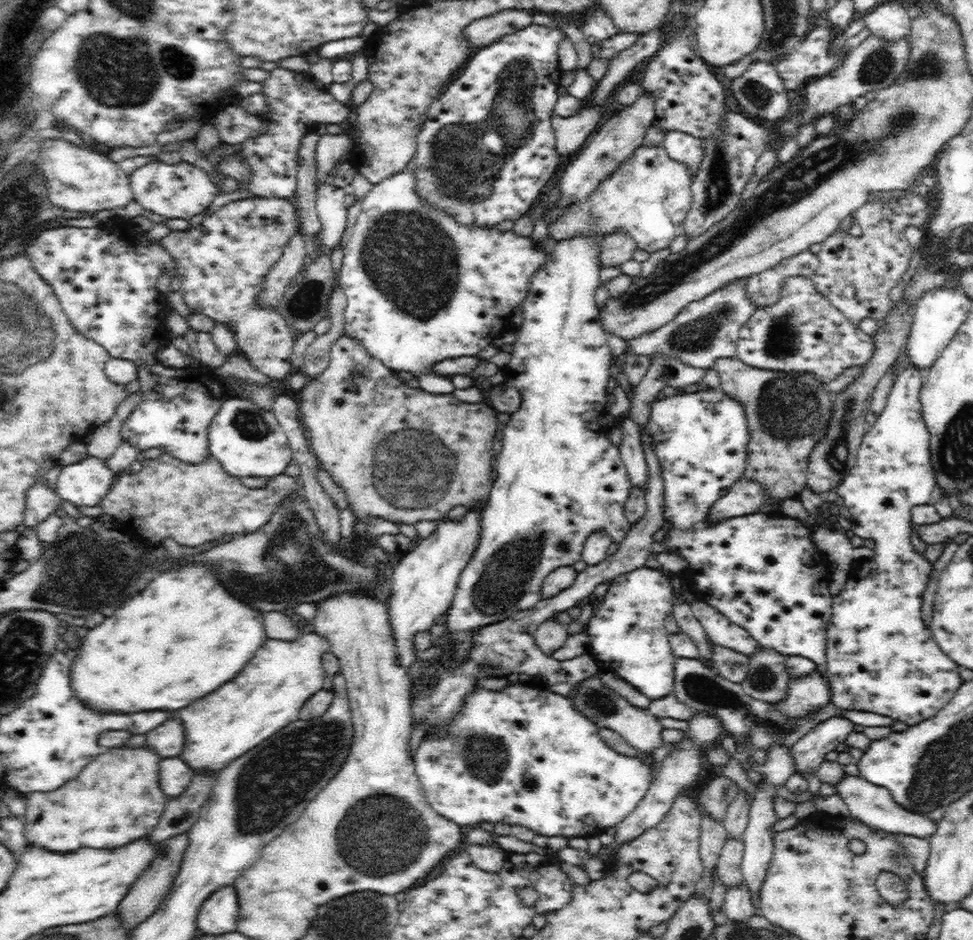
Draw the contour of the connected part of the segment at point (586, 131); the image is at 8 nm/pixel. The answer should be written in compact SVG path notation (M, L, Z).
M584 106L578 114L566 118L552 114L551 123L556 151L574 156L580 152L586 138L595 132L602 120L600 106Z

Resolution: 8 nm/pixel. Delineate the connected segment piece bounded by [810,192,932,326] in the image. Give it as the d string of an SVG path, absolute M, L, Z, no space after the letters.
M906 192L904 198L898 200L888 200L884 204L868 201L859 210L853 213L856 218L856 231L846 233L838 230L828 236L821 243L822 248L817 254L819 261L818 268L810 277L820 296L828 300L837 312L844 316L852 326L857 326L864 318L874 319L880 322L891 312L892 302L890 301L890 290L896 287L902 275L908 270L913 249L910 242L904 236L906 226L924 226L926 222L932 220L932 208L916 194Z

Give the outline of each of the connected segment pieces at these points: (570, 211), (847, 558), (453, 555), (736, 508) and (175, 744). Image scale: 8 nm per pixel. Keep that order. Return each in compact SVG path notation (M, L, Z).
M642 143L617 167L610 171L585 199L570 203L564 212L553 220L549 234L555 241L572 241L573 239L606 239L611 234L628 234L638 249L652 253L671 246L671 243L684 233L684 220L692 206L692 173L686 162L670 157L662 143L648 145Z
M822 525L810 527L812 540L815 545L823 552L829 562L836 563L837 567L831 573L829 591L832 596L836 596L853 571L851 563L870 559L873 550L868 547L852 547L848 534L842 530L828 529Z
M470 510L459 519L442 520L437 522L436 530L428 537L420 540L414 549L404 556L393 568L391 575L391 593L387 602L391 626L394 629L400 663L406 669L413 663L416 655L414 634L428 631L433 623L449 610L455 596L459 578L478 549L482 534L480 514Z
M741 478L722 498L710 506L706 521L717 523L718 521L752 513L766 504L774 504L774 501L765 500L764 492L761 492L760 485Z
M180 719L168 720L166 724L158 726L156 730L146 734L146 742L152 742L152 746L156 746L156 750L160 750L160 754L164 754L163 759L178 757L184 748L184 734L182 734L182 724Z

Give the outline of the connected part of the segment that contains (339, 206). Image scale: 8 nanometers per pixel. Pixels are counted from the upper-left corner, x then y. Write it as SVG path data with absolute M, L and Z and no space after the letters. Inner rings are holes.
M324 182L319 190L319 205L316 213L322 222L321 246L336 248L340 244L342 232L346 228L346 193L341 185Z

